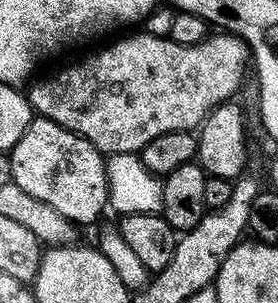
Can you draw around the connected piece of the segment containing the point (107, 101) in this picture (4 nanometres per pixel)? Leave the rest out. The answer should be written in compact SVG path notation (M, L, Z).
M220 30L216 36L215 33L208 34L193 46L181 46L161 36L147 36L144 41L143 52L131 52L129 41L115 40L105 45L100 52L76 64L67 64L60 72L44 80L36 79L30 85L32 88L25 92L32 113L44 120L57 122L57 126L85 138L104 154L139 154L143 147L153 142L153 138L157 138L157 134L198 129L215 107L236 95L234 92L243 84L243 75L249 72L249 49L246 42L226 30Z

